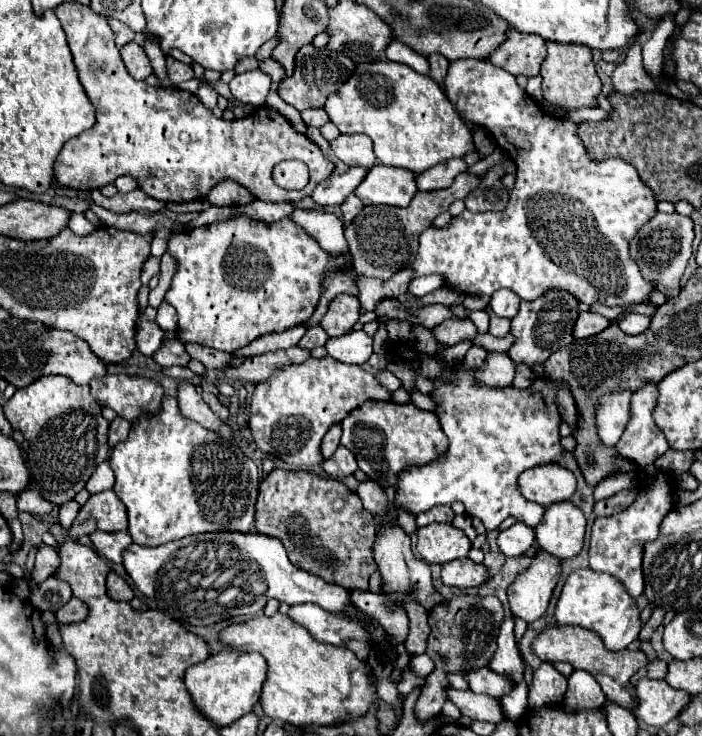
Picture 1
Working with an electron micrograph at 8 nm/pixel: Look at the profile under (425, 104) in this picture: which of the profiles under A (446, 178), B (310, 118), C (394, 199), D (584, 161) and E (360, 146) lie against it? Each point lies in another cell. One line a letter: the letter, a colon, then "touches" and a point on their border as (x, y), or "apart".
A: touches (438, 164)
B: touches (327, 113)
C: touches (396, 166)
D: touches (456, 109)
E: touches (369, 139)

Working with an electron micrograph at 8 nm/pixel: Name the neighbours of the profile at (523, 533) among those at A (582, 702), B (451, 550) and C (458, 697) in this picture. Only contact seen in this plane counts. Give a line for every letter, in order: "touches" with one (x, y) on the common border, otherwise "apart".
A: apart
B: apart
C: apart

